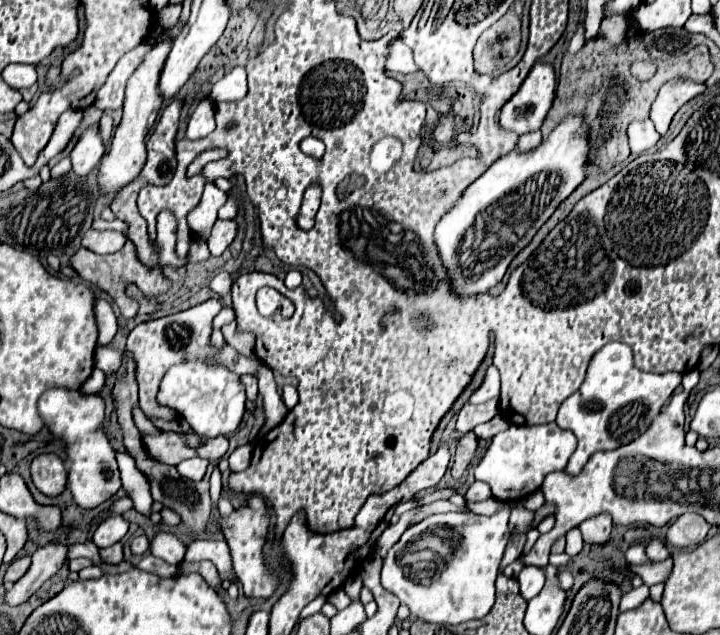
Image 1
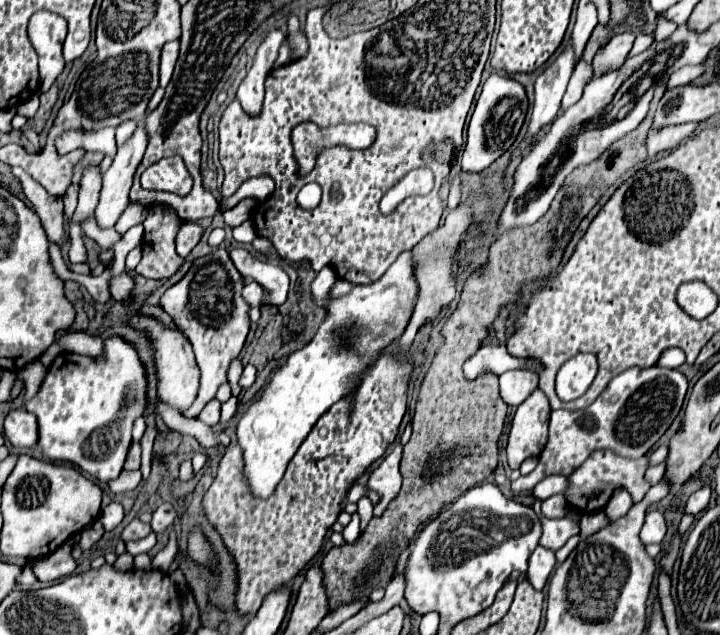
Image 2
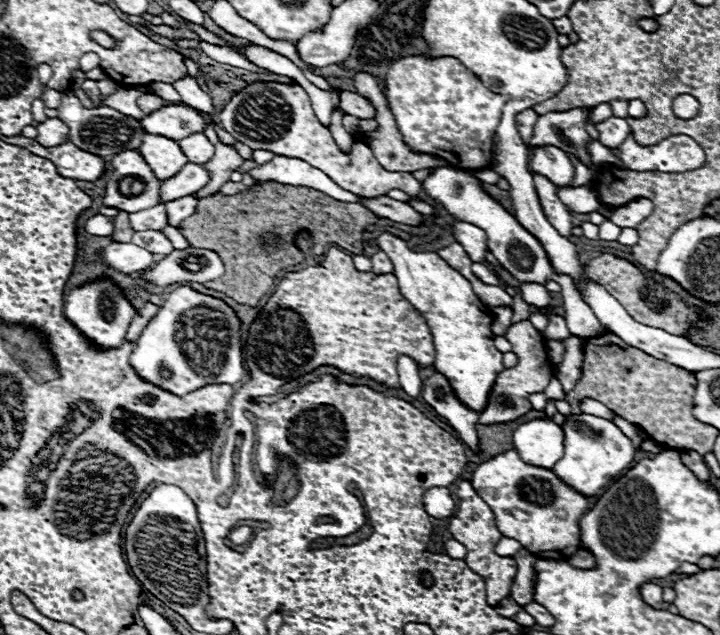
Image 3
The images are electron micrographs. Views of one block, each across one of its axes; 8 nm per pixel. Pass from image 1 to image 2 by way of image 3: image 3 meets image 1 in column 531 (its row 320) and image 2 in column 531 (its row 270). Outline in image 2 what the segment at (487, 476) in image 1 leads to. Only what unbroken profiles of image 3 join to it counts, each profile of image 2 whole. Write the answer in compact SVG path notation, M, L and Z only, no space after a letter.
M534 390L518 408L508 434L508 466L518 470L526 458L540 456L548 442L550 404L542 390Z

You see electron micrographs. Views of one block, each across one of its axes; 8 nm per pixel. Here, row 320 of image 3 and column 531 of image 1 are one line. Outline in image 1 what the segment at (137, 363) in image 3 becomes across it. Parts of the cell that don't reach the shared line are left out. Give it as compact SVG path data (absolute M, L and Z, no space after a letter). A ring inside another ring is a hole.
M572 112L538 148L528 152L508 152L468 186L456 206L438 222L434 234L440 258L448 268L452 288L458 294L488 292L502 280L514 256L528 246L540 226L584 182L588 150L588 124L580 112ZM528 186L534 186L536 190L518 190ZM470 230L474 230L472 248L476 248L476 252L462 250L462 244L470 242Z

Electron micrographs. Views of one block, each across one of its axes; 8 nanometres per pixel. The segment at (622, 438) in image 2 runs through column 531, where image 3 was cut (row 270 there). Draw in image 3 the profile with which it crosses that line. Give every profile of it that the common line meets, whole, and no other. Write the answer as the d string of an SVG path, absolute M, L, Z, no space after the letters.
M474 262L472 264L472 272L486 284L492 284L492 286L500 286L500 278L486 266L486 264L480 264L480 262Z

